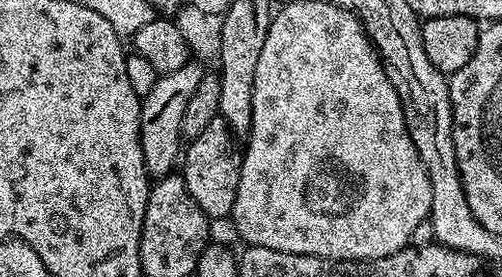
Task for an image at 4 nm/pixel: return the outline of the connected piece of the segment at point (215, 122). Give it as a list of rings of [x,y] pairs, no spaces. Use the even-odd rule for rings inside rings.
[[[218,115],[207,123],[203,135],[192,138],[183,153],[183,176],[191,199],[210,219],[228,218],[235,207],[235,195],[239,195],[239,175],[241,174],[242,154],[235,135],[229,130],[229,124]],[[234,141],[234,142],[233,142]],[[189,149],[189,150],[188,150]]]

